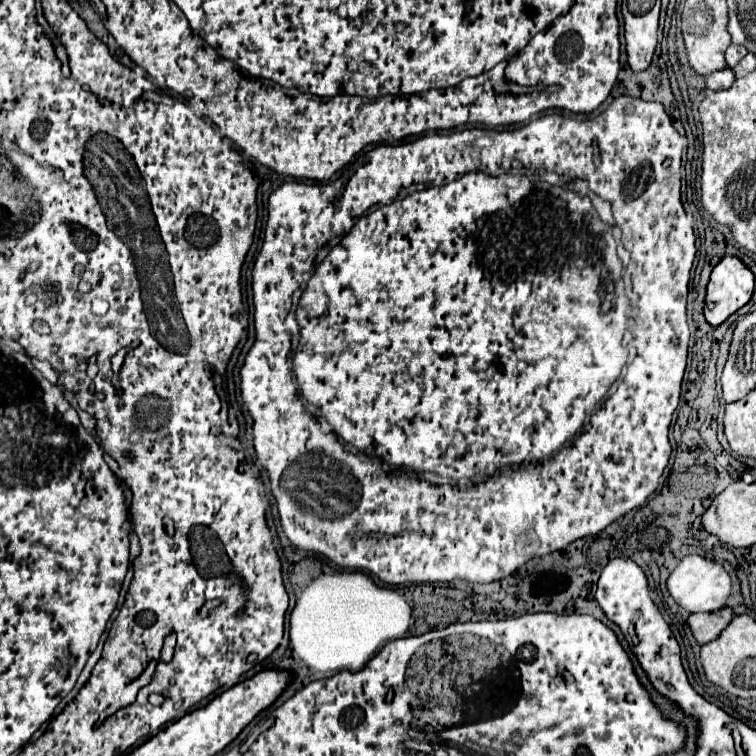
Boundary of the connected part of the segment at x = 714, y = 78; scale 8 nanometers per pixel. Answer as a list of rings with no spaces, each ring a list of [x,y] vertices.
[[[724,68],[724,70],[718,70],[718,72],[714,72],[714,74],[710,74],[706,78],[706,88],[710,88],[710,90],[722,90],[722,88],[730,88],[732,82],[734,82],[732,70]]]

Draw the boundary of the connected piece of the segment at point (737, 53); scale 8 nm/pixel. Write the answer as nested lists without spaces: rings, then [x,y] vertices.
[[[730,44],[728,50],[726,50],[726,64],[728,64],[728,66],[734,66],[734,64],[740,62],[746,54],[748,54],[748,52],[746,52],[744,48],[740,48],[740,46],[736,46],[736,44]]]

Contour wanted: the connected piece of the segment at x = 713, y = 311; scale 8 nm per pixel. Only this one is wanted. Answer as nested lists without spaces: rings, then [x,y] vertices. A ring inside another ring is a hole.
[[[736,256],[722,258],[712,270],[708,282],[706,306],[704,306],[706,322],[712,328],[726,322],[728,316],[732,316],[750,300],[752,290],[754,290],[754,276],[740,262],[740,258]]]

